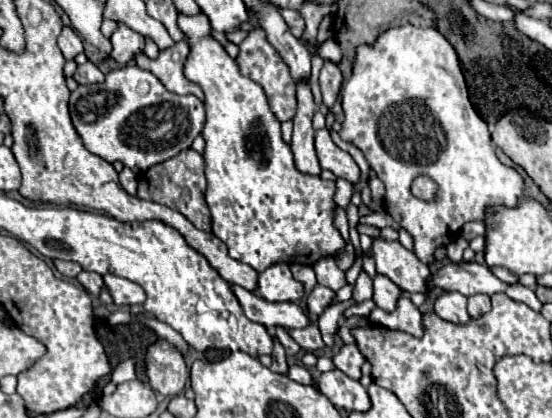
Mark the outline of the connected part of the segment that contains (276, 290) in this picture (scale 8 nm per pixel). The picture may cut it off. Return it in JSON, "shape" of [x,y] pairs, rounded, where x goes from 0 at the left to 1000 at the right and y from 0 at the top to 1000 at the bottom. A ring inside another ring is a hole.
{"shape":[[[493,632],[471,651],[460,699],[486,722],[533,722],[551,708],[547,679],[533,670],[522,632]]]}

